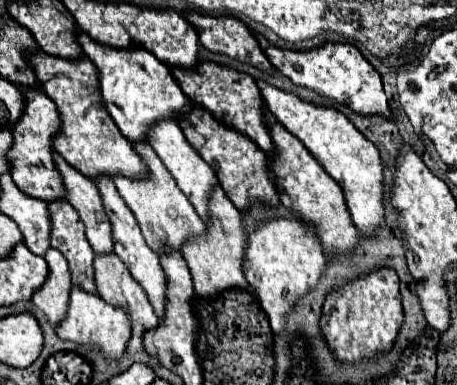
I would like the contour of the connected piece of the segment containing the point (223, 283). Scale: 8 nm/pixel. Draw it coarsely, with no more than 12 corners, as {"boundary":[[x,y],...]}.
{"boundary":[[220,184],[208,234],[184,242],[196,294],[252,292],[242,272],[248,234]]}

